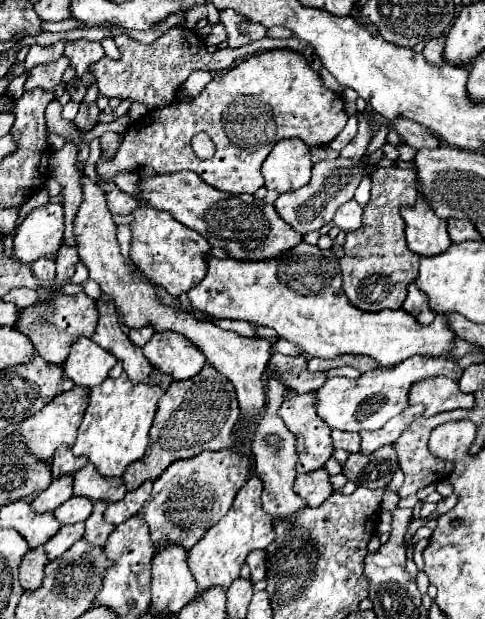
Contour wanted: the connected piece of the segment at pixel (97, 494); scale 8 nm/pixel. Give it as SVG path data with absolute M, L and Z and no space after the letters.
M92 463L74 473L74 495L88 497L90 501L118 501L126 495L122 477L102 477Z

